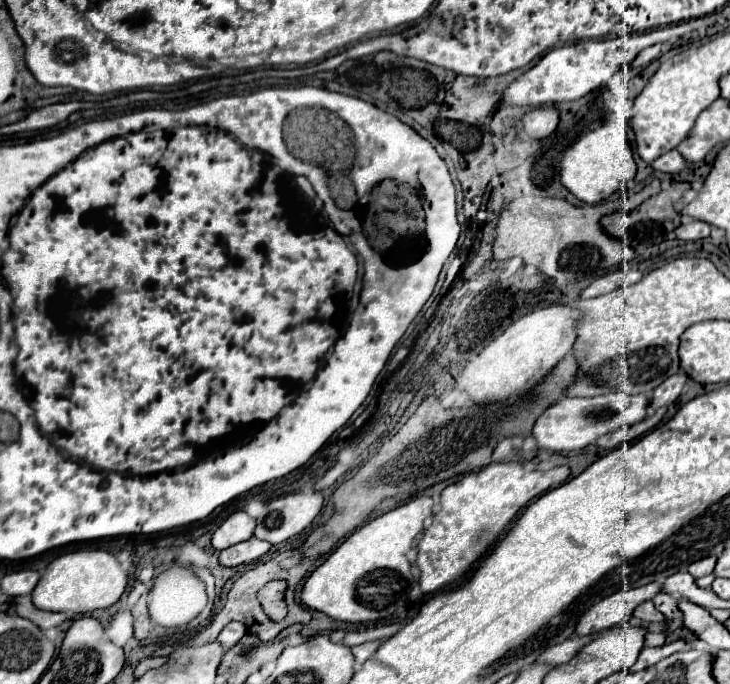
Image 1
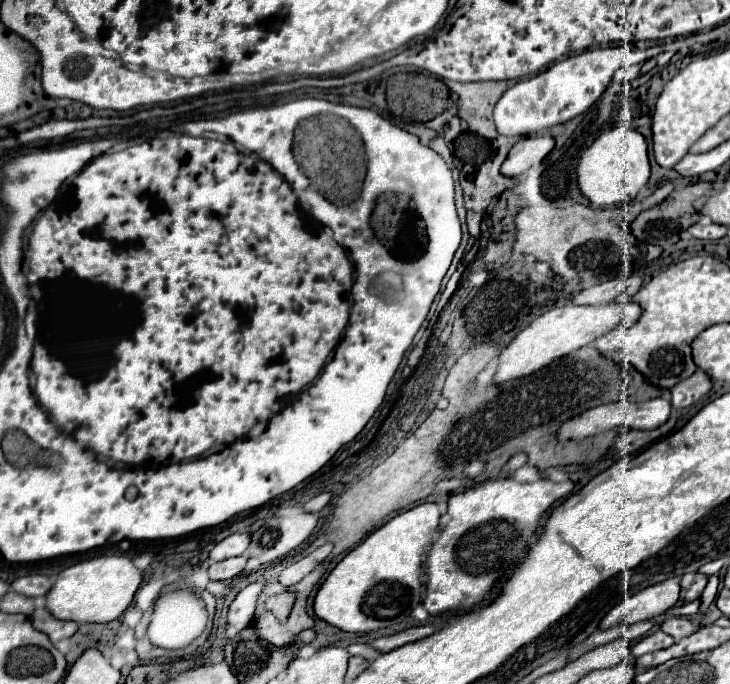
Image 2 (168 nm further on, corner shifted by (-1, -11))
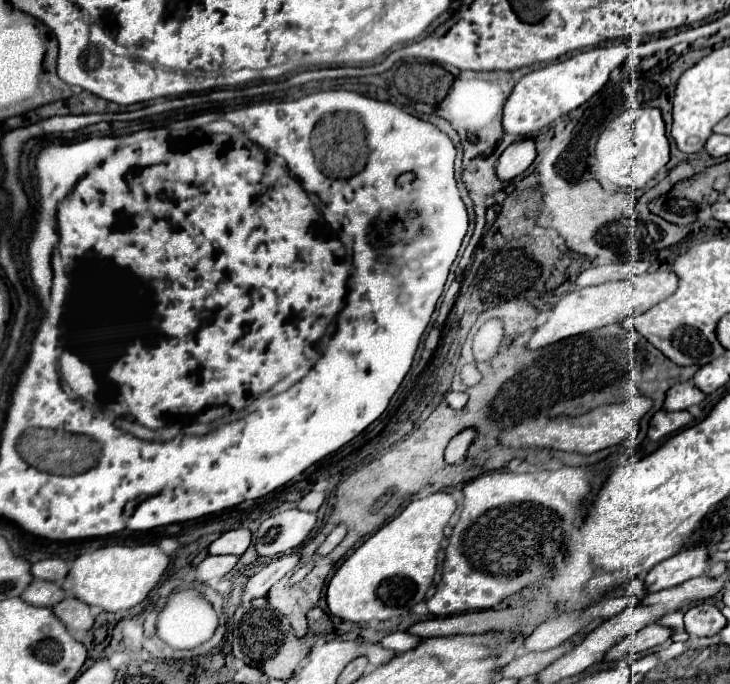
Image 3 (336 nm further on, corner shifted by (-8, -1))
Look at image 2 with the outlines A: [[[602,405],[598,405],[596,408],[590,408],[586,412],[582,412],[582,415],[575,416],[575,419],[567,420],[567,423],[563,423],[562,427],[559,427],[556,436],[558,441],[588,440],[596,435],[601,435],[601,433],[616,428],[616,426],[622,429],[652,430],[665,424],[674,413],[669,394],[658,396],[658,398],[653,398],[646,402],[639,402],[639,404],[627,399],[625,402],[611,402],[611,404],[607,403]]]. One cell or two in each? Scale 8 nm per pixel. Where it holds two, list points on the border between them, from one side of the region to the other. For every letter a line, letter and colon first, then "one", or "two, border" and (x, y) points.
A: one

